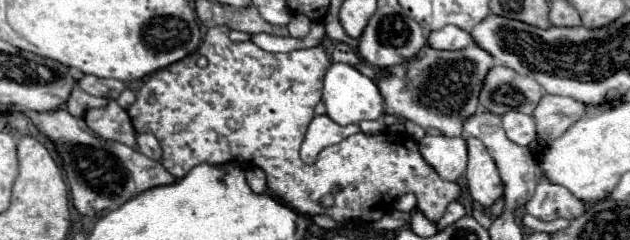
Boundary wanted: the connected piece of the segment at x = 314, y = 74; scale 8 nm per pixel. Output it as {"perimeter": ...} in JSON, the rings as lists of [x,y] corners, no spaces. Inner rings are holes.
{"perimeter":[[[212,26],[208,28],[202,44],[194,54],[186,56],[180,62],[170,64],[168,68],[154,72],[142,84],[142,88],[136,94],[136,102],[128,108],[128,114],[134,120],[134,128],[138,132],[150,132],[158,138],[160,148],[164,152],[160,162],[176,178],[186,176],[194,166],[202,162],[220,166],[230,160],[238,160],[244,166],[262,168],[266,174],[268,192],[284,203],[288,202],[294,210],[302,210],[306,216],[328,214],[336,222],[376,222],[390,210],[390,206],[398,197],[413,193],[418,198],[418,208],[424,212],[424,216],[432,222],[438,222],[446,206],[460,196],[460,188],[458,184],[444,182],[434,172],[434,168],[430,168],[422,160],[418,146],[410,136],[402,134],[372,136],[358,132],[354,136],[348,136],[336,146],[324,148],[314,164],[304,164],[300,160],[300,144],[304,140],[308,122],[314,118],[312,116],[314,106],[322,98],[322,78],[328,66],[330,58],[324,52],[324,48],[294,50],[288,54],[266,56],[266,52],[258,48],[254,42],[232,42],[228,38],[226,26]],[[334,186],[342,188],[340,192],[334,192],[336,200],[334,208],[322,208],[318,200],[324,194],[332,194]]]}

